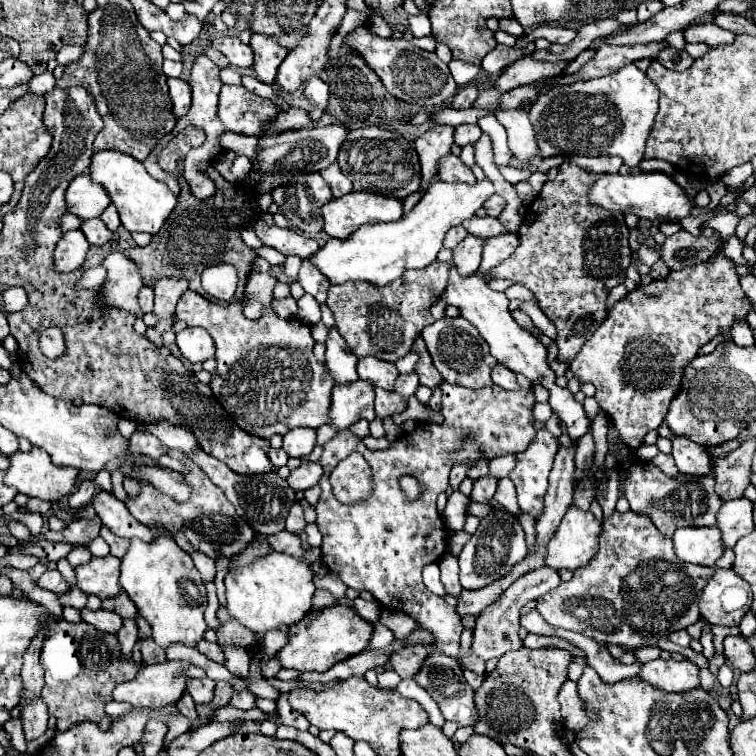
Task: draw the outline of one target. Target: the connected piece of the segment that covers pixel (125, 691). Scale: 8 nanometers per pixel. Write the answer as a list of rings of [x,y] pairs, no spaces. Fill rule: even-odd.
[[[167,660],[163,664],[153,664],[153,666],[145,666],[141,668],[141,672],[137,674],[135,680],[129,680],[129,682],[121,682],[115,686],[113,690],[113,700],[115,702],[127,702],[127,704],[133,704],[133,706],[141,706],[141,708],[157,708],[161,704],[171,704],[171,702],[177,702],[181,698],[181,694],[185,692],[185,680],[187,678],[203,678],[205,672],[201,668],[195,668],[187,662],[181,662],[181,660]]]

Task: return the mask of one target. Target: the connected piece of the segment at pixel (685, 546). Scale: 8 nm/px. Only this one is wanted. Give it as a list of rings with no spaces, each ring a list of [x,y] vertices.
[[[681,528],[673,534],[675,554],[683,562],[715,566],[715,560],[723,554],[721,532],[713,528]]]

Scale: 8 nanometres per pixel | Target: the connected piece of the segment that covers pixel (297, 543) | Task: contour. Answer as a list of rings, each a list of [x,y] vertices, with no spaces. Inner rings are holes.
[[[279,532],[279,534],[273,534],[273,550],[275,552],[285,552],[285,554],[291,554],[295,558],[305,558],[305,550],[303,550],[303,542],[301,542],[301,536],[299,534],[293,534],[293,532]]]

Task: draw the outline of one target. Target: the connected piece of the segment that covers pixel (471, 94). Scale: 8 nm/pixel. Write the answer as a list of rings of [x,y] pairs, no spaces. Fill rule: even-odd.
[[[471,82],[467,88],[459,90],[459,92],[453,96],[453,108],[457,108],[457,110],[467,110],[467,108],[471,108],[471,104],[473,104],[475,98],[477,98],[477,90],[479,90],[479,88],[475,88],[475,84],[477,84],[477,82]]]

